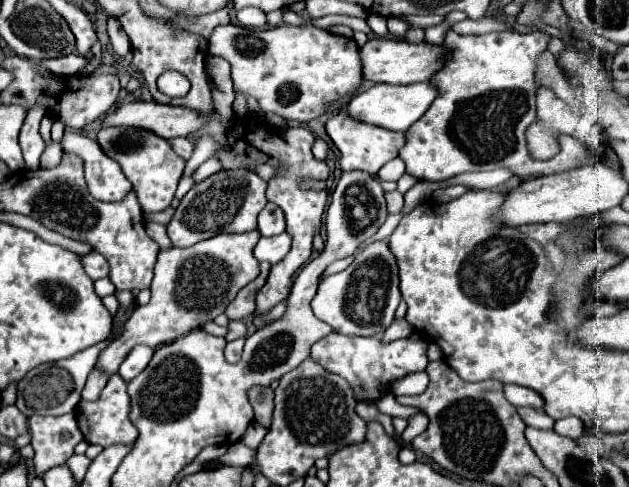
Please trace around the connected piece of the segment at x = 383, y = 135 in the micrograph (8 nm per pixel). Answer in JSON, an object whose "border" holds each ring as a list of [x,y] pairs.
{"border":[[[342,109],[336,115],[332,115],[326,121],[326,133],[330,135],[330,139],[334,141],[334,145],[340,151],[340,169],[342,171],[368,171],[368,173],[378,173],[378,169],[384,163],[388,163],[390,159],[398,157],[398,151],[406,143],[406,135],[404,133],[388,131],[384,127],[376,127],[376,125],[362,123],[358,119],[352,119],[346,109]]]}

